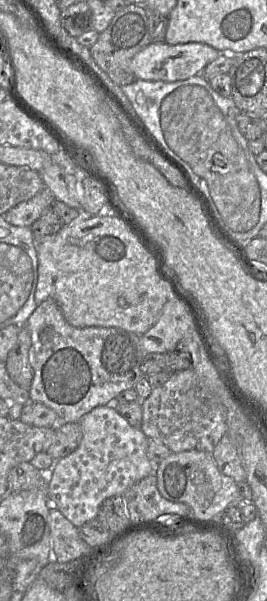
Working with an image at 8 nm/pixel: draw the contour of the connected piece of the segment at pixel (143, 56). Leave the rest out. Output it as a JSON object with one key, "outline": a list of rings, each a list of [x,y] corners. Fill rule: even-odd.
{"outline":[[[151,42],[133,57],[131,61],[131,69],[137,79],[174,82],[201,74],[204,68],[220,54],[234,57],[235,54],[242,53],[235,53],[232,50],[219,51],[212,46],[200,42],[188,42],[176,45],[169,45],[165,42]]]}

